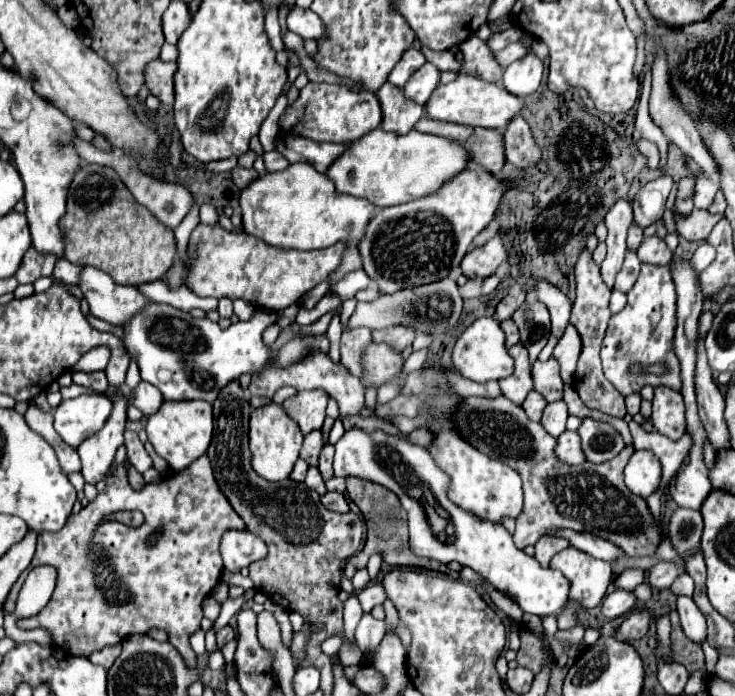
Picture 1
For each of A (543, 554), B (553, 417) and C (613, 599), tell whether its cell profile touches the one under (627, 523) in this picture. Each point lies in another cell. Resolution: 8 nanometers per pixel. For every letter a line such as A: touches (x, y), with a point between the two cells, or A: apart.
A: touches (539, 537)
B: touches (546, 430)
C: apart

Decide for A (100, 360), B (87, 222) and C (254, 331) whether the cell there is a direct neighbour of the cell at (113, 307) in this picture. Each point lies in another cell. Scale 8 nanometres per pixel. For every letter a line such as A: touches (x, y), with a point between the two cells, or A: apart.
A: apart
B: touches (110, 275)
C: touches (137, 313)

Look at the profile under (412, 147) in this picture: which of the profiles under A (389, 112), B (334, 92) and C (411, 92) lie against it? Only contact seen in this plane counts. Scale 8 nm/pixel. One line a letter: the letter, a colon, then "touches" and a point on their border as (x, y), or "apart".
A: touches (395, 132)
B: touches (364, 134)
C: apart

